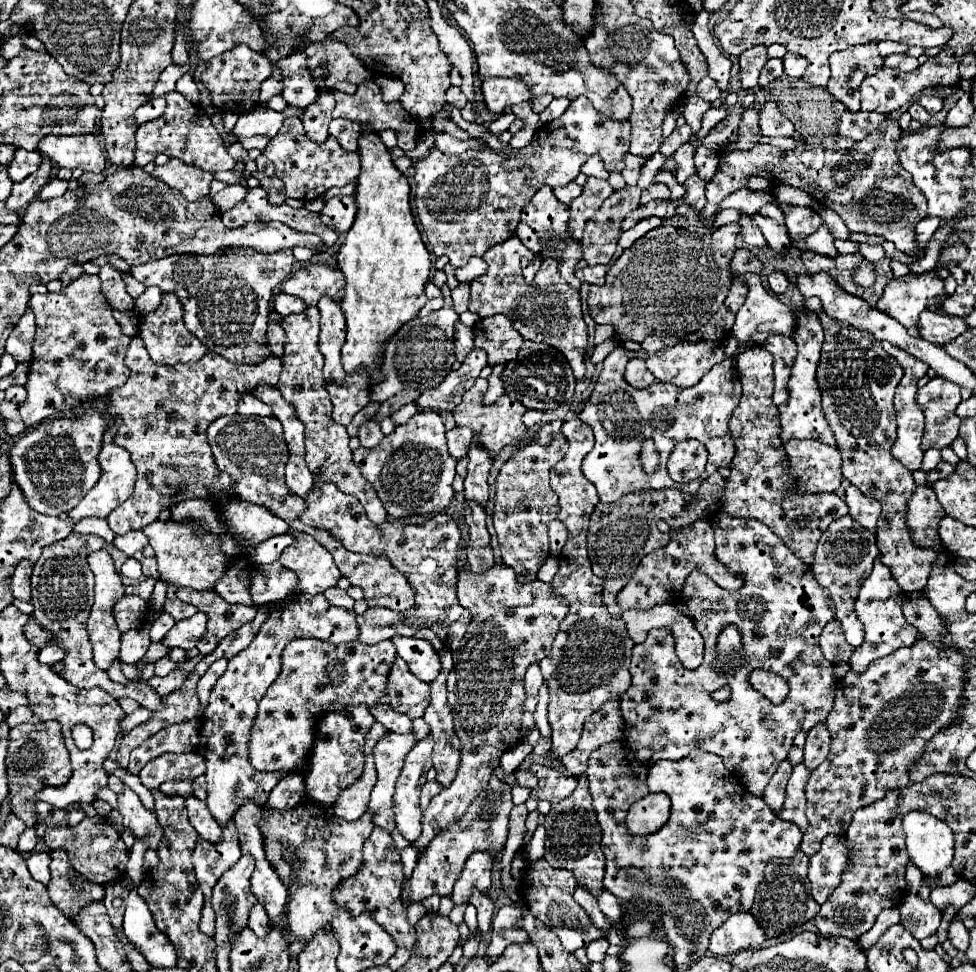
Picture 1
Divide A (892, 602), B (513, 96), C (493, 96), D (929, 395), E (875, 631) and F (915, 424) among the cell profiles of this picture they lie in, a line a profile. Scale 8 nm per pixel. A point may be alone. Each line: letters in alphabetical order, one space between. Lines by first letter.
A E
B C
D
F

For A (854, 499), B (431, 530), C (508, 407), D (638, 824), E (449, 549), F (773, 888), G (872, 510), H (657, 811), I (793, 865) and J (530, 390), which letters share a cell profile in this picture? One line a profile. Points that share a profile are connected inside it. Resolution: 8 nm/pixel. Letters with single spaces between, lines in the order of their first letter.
A G
B E
C
D H
F I
J

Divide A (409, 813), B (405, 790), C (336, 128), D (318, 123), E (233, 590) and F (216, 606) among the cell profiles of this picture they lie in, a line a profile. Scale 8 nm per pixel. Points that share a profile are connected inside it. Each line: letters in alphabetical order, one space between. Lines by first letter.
A B
C
D
E
F

